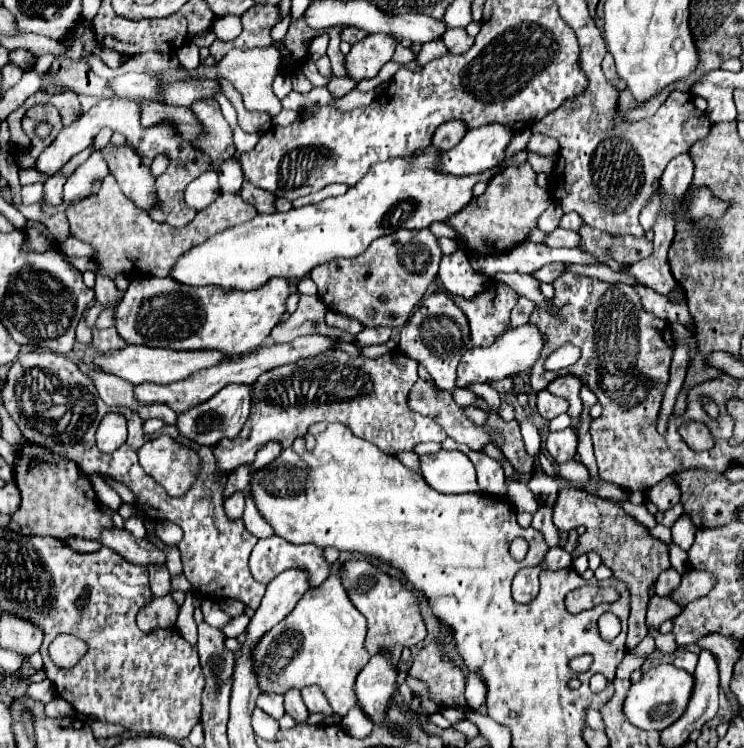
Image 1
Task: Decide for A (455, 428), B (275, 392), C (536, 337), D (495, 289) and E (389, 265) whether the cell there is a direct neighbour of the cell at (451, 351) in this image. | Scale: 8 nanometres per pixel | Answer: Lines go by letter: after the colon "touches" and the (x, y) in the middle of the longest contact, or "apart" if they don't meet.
A: touches (440, 388)
B: touches (407, 357)
C: touches (458, 364)
D: touches (463, 314)
E: touches (411, 313)

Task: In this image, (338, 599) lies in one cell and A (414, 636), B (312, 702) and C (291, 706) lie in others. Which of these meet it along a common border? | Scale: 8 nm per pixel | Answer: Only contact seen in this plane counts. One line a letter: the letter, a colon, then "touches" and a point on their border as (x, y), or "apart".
A: touches (358, 611)
B: touches (323, 694)
C: touches (291, 689)

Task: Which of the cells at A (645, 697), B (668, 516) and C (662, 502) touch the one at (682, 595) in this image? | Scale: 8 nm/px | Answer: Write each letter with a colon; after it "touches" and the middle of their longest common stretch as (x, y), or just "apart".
A: apart
B: apart
C: apart

